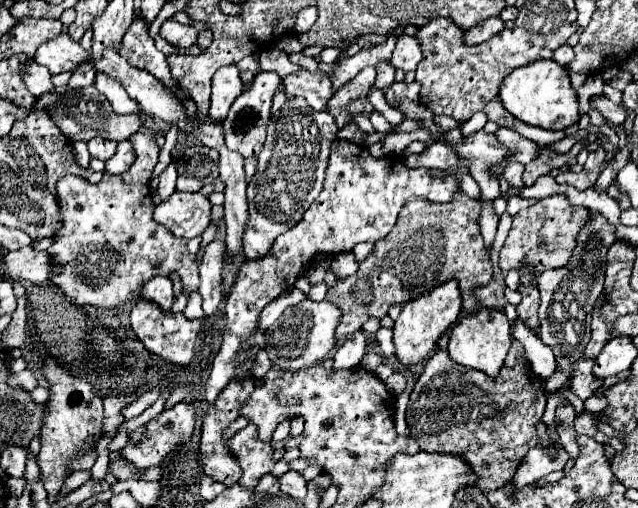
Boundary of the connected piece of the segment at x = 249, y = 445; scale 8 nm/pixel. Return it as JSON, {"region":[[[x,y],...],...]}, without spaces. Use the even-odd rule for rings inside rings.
{"region":[[[247,425],[245,429],[237,431],[227,443],[227,449],[235,453],[235,459],[239,459],[241,467],[239,485],[247,489],[253,489],[259,483],[259,479],[273,467],[271,443],[259,441],[255,433],[257,433],[255,427]]]}

